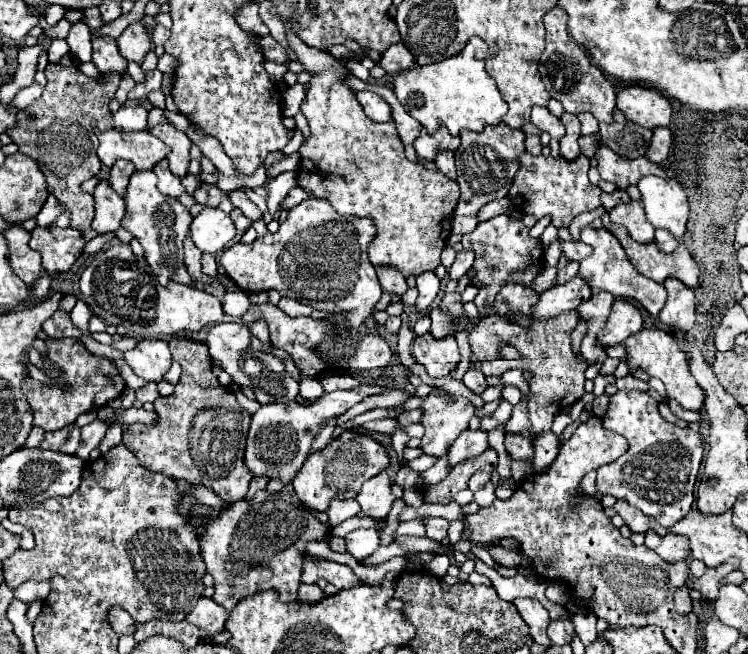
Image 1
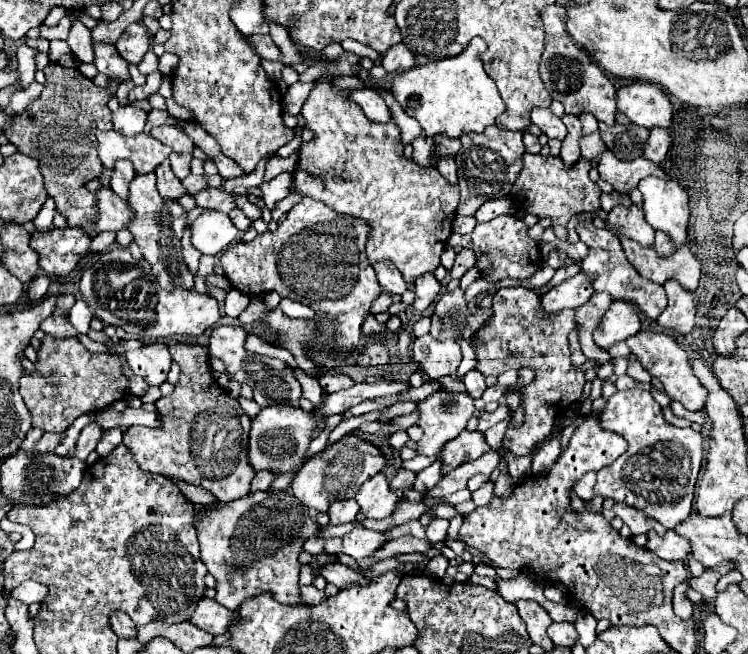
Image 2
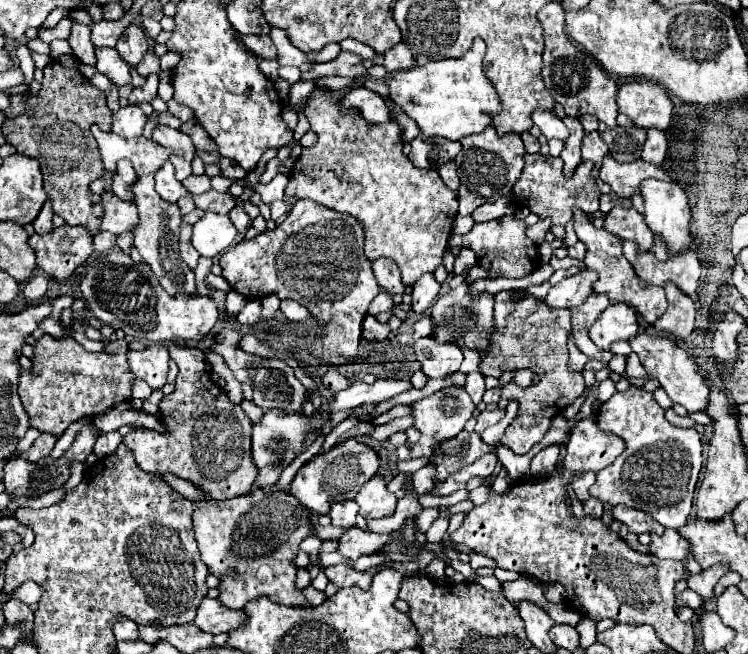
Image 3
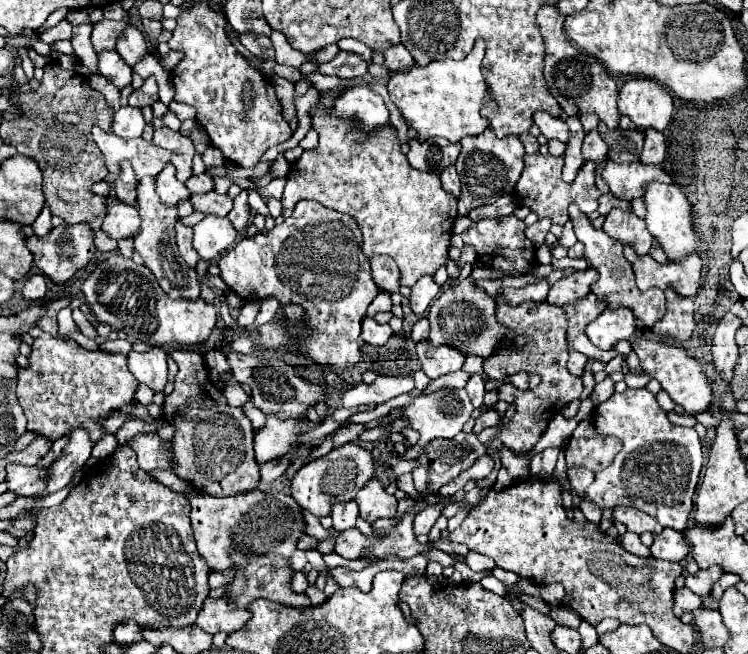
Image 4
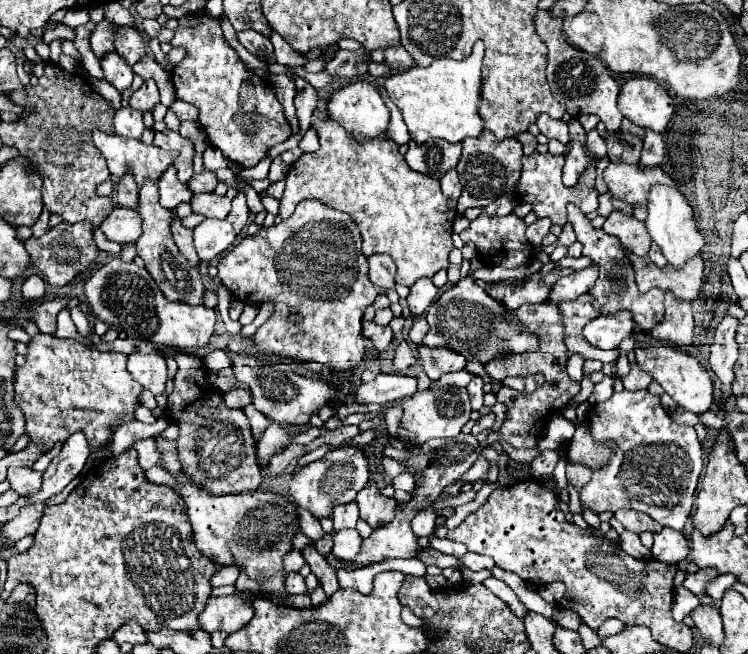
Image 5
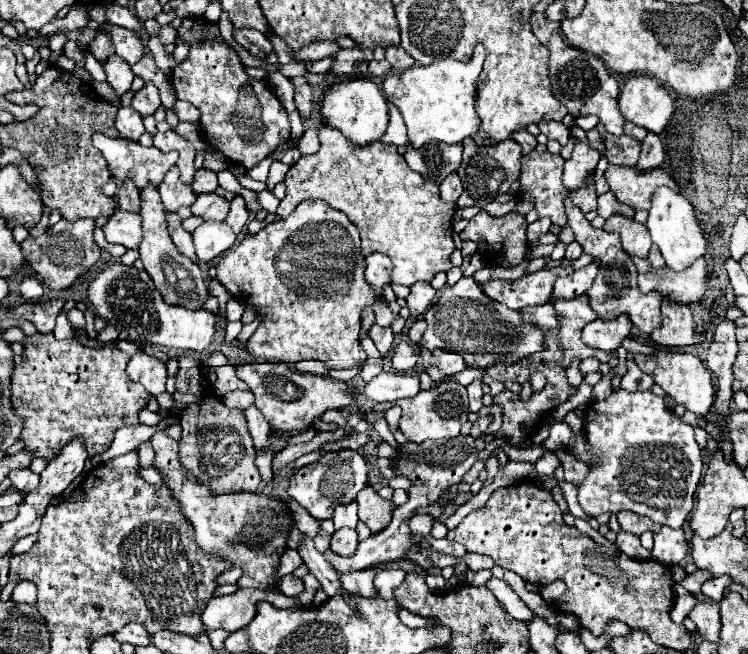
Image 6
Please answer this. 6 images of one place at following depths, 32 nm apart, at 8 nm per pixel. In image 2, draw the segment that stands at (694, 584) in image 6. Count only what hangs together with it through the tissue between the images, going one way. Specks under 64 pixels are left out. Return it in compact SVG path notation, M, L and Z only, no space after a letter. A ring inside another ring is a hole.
M724 562L724 564L718 564L716 568L708 568L704 570L702 576L696 576L696 578L690 578L690 588L694 588L696 592L700 592L706 600L714 600L716 598L716 582L720 580L720 576L724 576L726 572L732 570L732 564L730 562Z

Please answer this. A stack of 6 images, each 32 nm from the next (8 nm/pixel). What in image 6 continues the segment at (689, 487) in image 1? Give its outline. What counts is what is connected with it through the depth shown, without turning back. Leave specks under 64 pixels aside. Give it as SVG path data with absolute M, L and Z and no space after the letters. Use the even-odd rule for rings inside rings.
M614 390L608 398L594 400L586 406L584 434L592 446L594 464L578 486L578 502L588 516L630 510L654 520L656 524L682 528L688 512L692 510L694 490L702 474L702 452L694 440L694 428L690 424L684 424L664 404L664 400L652 392Z

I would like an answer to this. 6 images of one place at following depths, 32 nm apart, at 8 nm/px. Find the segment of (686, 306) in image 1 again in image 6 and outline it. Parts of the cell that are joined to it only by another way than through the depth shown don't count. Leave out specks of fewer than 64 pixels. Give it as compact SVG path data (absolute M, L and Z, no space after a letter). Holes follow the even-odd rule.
M670 300L662 302L662 328L652 332L652 342L666 348L682 348L694 344L692 332L692 312L690 306L674 304Z

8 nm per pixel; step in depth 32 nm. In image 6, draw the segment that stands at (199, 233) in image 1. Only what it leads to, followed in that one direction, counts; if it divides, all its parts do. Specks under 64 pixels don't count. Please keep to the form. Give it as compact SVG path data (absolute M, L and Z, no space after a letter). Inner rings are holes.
M204 222L194 232L198 262L212 262L236 242L236 234L226 222Z

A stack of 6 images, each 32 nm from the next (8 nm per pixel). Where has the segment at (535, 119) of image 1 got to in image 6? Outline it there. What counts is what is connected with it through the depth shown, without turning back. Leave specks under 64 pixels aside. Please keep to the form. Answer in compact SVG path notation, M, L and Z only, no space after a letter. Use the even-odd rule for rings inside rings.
M540 122L538 128L548 140L556 140L562 146L566 146L566 142L570 138L570 130L562 122Z

